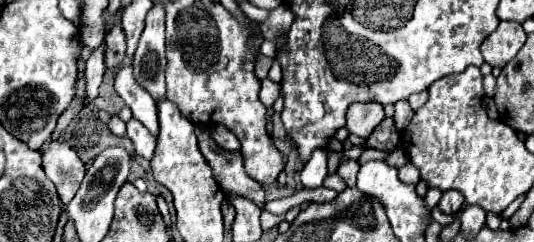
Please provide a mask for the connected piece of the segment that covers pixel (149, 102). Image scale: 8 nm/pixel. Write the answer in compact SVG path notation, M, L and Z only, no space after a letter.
M132 62L124 64L118 74L116 74L116 82L114 82L116 92L120 94L120 98L126 102L126 106L132 110L134 118L138 122L142 122L154 136L158 130L158 118L156 118L156 102L154 98L148 94L146 88L142 88L134 74L132 74Z

